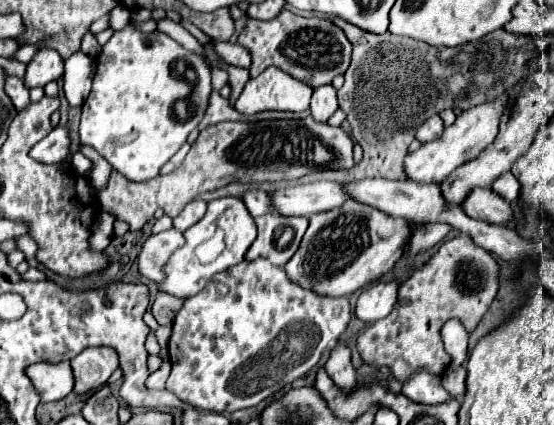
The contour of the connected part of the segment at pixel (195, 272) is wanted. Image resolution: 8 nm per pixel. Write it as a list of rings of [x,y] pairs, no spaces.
[[[222,197],[208,203],[206,215],[192,225],[186,235],[186,245],[180,247],[164,267],[166,281],[160,285],[160,291],[168,291],[176,297],[192,297],[200,293],[212,277],[244,259],[244,253],[256,239],[256,223],[248,213],[240,197]]]

